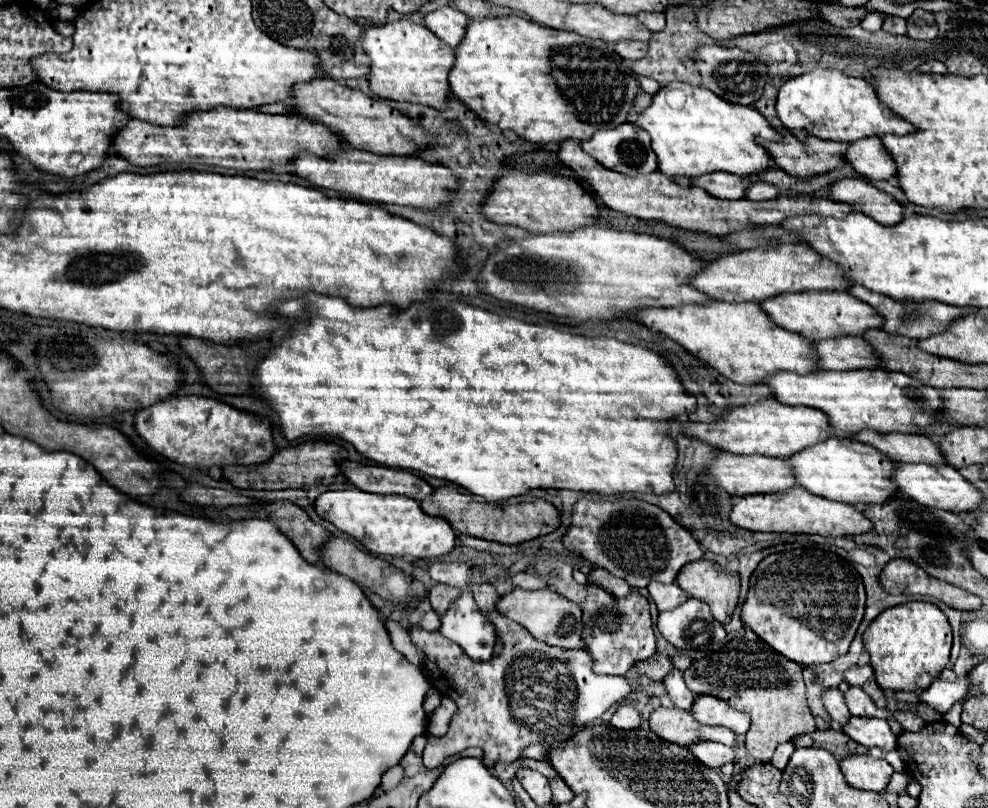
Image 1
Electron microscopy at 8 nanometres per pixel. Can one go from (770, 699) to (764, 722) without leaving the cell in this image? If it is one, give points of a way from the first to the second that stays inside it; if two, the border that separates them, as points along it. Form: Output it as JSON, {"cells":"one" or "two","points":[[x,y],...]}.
{"cells":"one","points":[[774,713]]}

